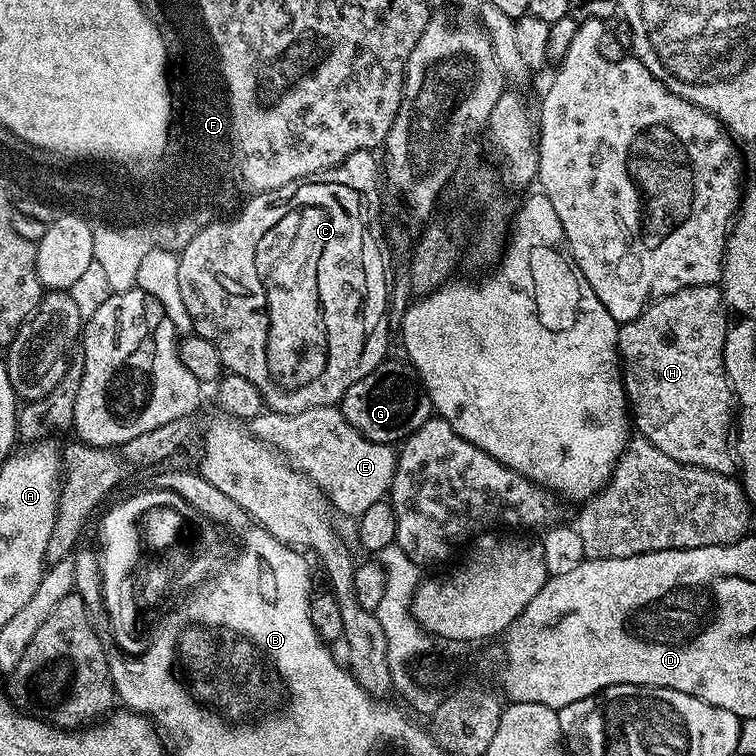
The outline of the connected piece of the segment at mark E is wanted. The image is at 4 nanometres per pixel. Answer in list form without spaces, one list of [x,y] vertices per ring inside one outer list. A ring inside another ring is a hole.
[[[318,406],[314,410],[302,410],[300,413],[282,414],[265,410],[259,412],[250,422],[250,427],[259,440],[281,452],[285,460],[310,477],[328,497],[331,507],[336,508],[344,518],[359,518],[373,504],[383,501],[389,495],[392,486],[392,475],[396,473],[397,449],[391,444],[379,444],[368,440],[340,413],[339,407]]]

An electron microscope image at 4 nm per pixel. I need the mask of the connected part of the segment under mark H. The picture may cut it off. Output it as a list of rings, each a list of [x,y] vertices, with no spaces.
[[[717,285],[690,286],[661,300],[653,300],[642,314],[638,314],[638,318],[619,325],[616,343],[622,365],[624,394],[628,398],[630,420],[635,431],[658,446],[662,454],[678,458],[678,462],[725,474],[734,468],[734,456],[730,451],[734,397],[724,369],[724,343],[730,327],[727,315],[724,293]]]

